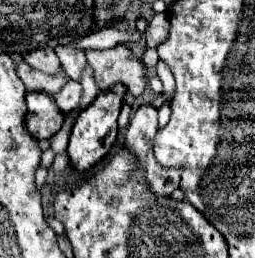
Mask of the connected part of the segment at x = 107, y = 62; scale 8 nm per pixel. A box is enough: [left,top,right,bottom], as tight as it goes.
[85,44,145,96]

